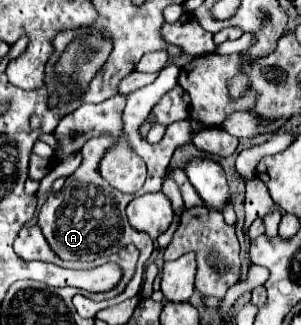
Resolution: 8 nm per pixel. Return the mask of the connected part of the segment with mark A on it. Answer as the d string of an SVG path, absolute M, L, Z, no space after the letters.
M105 134L94 137L85 143L81 149L81 153L83 153L81 167L71 177L67 177L61 191L51 193L47 197L47 201L41 205L41 209L37 213L37 225L41 227L51 251L57 257L65 259L65 261L91 261L91 259L97 259L97 257L103 257L103 255L113 255L129 243L137 245L137 249L141 251L141 257L139 257L139 265L137 265L133 281L121 293L121 301L125 301L129 297L135 297L141 289L143 273L145 273L147 261L153 253L153 239L145 233L135 231L127 221L125 207L129 205L129 201L135 195L127 195L127 193L121 193L121 191L113 189L99 175L101 155L107 149L111 149L114 143L114 137Z

